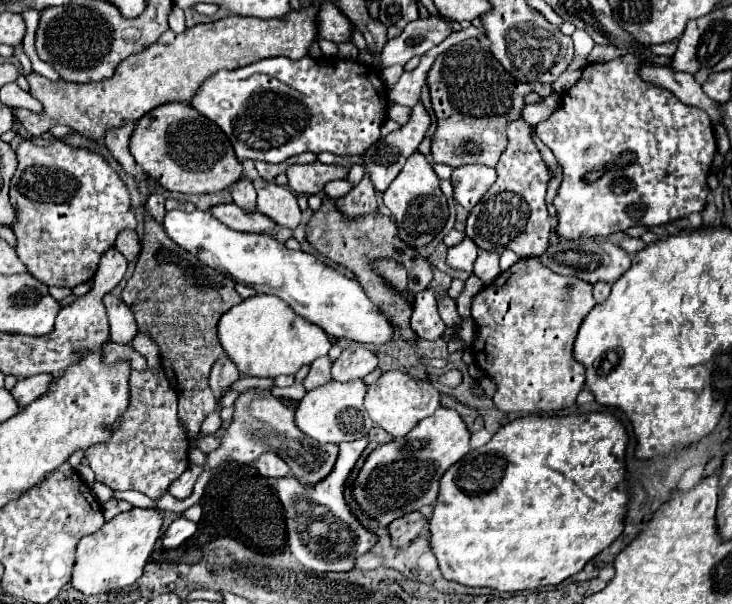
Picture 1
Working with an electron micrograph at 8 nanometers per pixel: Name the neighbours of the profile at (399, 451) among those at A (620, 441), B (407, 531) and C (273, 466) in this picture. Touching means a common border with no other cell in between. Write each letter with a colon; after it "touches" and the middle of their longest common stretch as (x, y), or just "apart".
A: touches (445, 472)
B: touches (402, 515)
C: apart

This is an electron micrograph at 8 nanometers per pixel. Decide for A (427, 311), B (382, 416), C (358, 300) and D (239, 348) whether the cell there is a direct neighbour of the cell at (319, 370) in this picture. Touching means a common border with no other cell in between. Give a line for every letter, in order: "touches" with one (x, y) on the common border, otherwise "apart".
A: apart
B: apart
C: apart
D: touches (318, 357)

